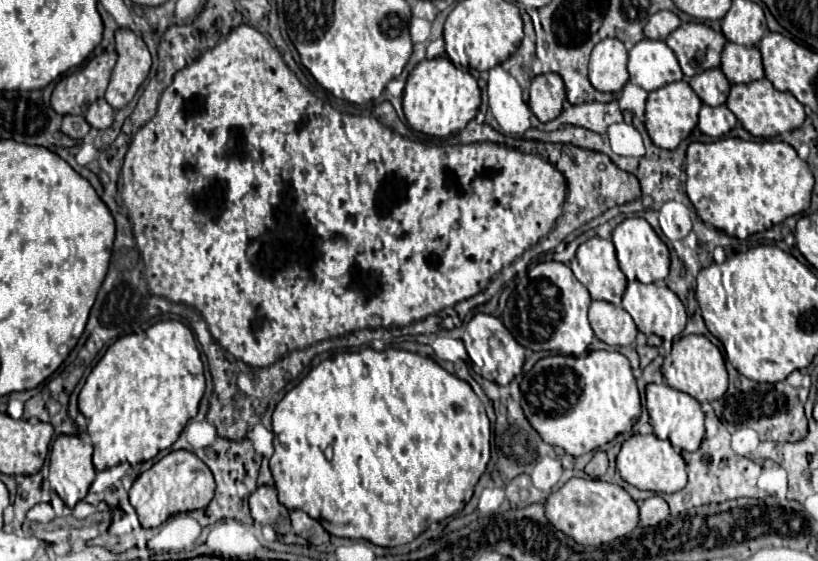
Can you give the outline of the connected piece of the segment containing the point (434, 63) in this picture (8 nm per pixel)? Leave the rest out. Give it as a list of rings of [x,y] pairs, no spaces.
[[[424,59],[406,79],[402,107],[412,129],[434,137],[448,137],[450,133],[462,131],[468,121],[476,117],[480,107],[480,87],[470,73],[456,69],[448,59]]]

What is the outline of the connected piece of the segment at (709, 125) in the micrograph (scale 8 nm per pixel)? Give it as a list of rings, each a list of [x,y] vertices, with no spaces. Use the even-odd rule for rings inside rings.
[[[704,105],[700,109],[698,129],[708,137],[724,137],[730,133],[734,125],[736,125],[736,117],[726,105],[718,105],[718,107]]]

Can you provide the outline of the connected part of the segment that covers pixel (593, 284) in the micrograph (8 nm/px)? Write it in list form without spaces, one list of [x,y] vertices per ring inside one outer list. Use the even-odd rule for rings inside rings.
[[[592,237],[584,241],[578,247],[570,268],[578,281],[588,287],[592,299],[620,305],[626,277],[618,267],[610,239]]]

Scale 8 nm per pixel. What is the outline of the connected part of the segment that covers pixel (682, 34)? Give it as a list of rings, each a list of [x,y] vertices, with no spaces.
[[[682,23],[666,37],[666,45],[676,53],[686,79],[718,67],[724,43],[726,37],[704,23]]]

